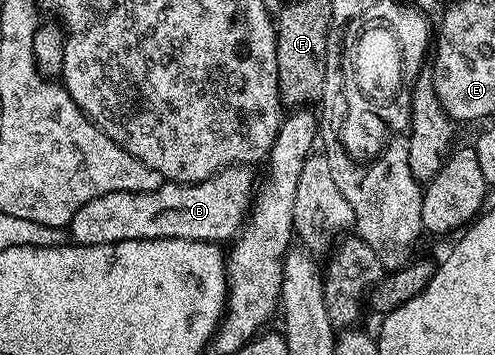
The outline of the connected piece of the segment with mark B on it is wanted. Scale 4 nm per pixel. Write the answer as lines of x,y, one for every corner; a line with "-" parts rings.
230,165
222,171
218,171
210,179
199,181
193,185
162,183
156,189
151,189
149,193
110,191
110,195
98,195
98,199
90,199
90,203
82,203
82,207
78,207
78,211
74,211
70,226
71,240
78,245
101,245
102,243
137,241
138,239
231,242
239,233
241,225
247,218
248,210
252,207
254,196
252,171
247,165

